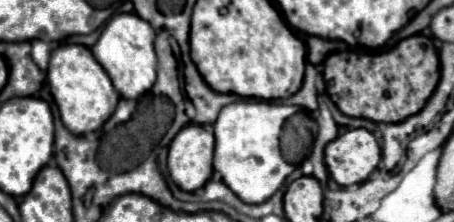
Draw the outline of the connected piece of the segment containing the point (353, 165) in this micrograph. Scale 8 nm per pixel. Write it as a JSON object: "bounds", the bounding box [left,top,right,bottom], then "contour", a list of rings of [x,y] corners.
{"bounds":[324,128,380,186],"contour":[[[354,128],[340,134],[324,150],[330,176],[340,186],[364,182],[380,162],[380,146],[372,132]]]}

